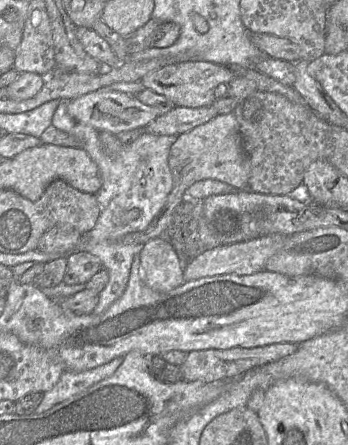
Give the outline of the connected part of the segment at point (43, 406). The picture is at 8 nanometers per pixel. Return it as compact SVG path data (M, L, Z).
M120 356L93 369L80 372L65 370L56 385L43 394L43 400L34 413L44 413L53 406L112 376L123 361L124 356Z

